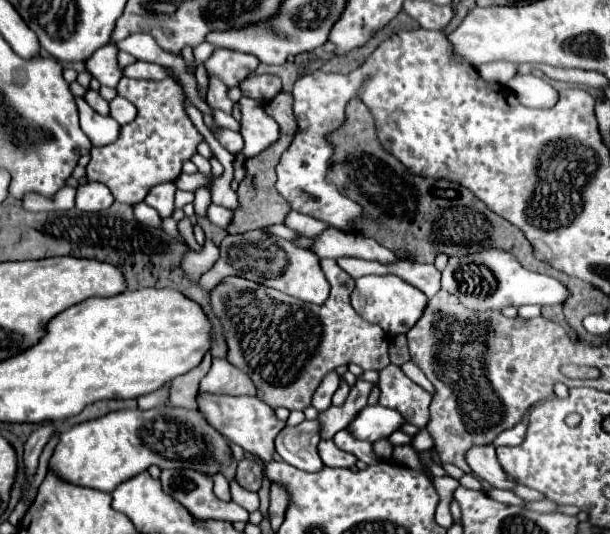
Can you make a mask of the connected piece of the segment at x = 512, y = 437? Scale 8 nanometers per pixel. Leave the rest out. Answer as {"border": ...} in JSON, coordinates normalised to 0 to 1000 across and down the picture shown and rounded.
{"border":[[[848,792],[841,803],[831,803],[825,807],[815,822],[811,822],[811,837],[821,837],[821,833],[851,833],[857,822],[861,822],[861,796],[857,792]]]}

